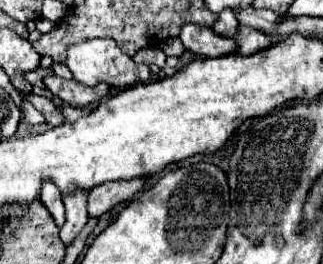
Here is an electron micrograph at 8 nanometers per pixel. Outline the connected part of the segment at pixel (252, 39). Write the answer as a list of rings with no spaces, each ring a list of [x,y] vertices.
[[[239,28],[235,40],[237,40],[237,54],[253,54],[271,44],[271,38],[255,28]]]

